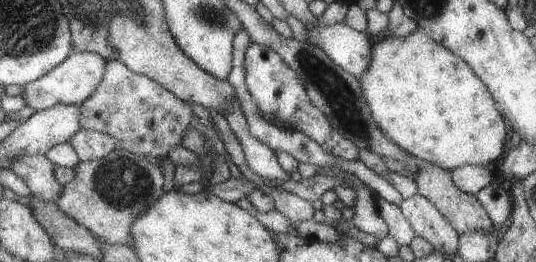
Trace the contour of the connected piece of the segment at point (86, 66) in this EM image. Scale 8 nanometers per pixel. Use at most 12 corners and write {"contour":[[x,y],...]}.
{"contour":[[75,51],[26,84],[36,111],[83,104],[104,81],[108,60]]}

